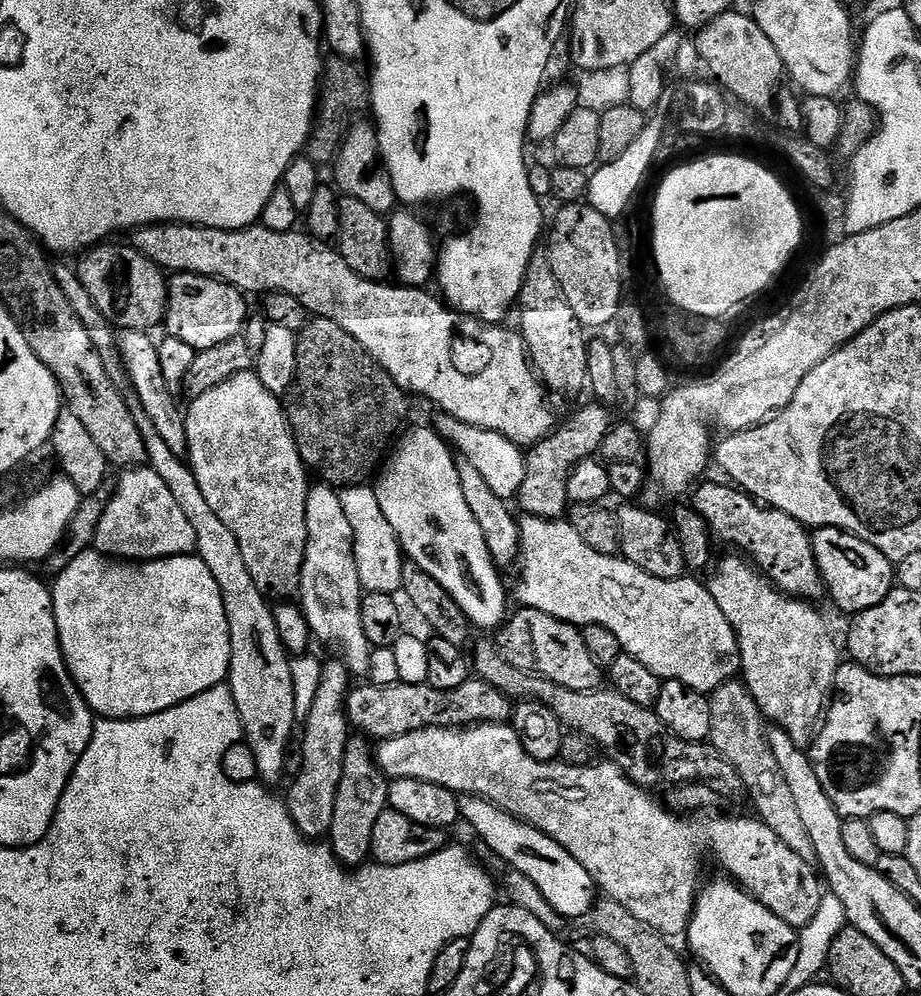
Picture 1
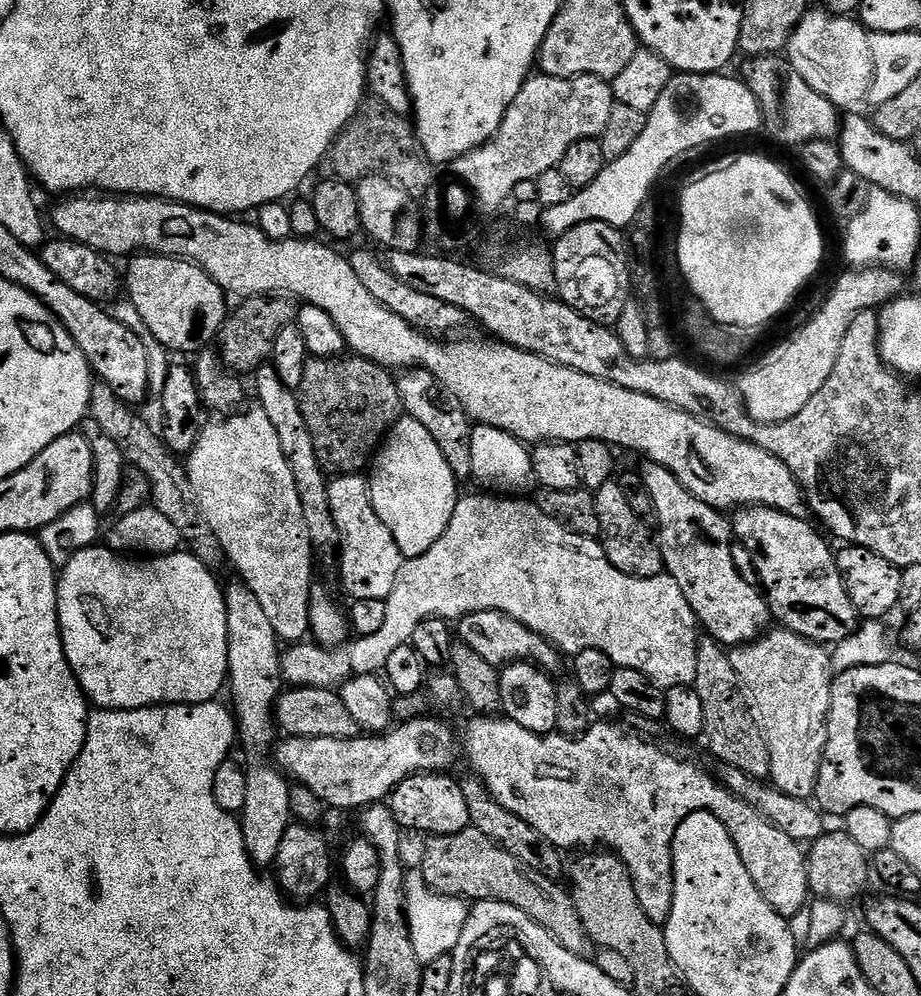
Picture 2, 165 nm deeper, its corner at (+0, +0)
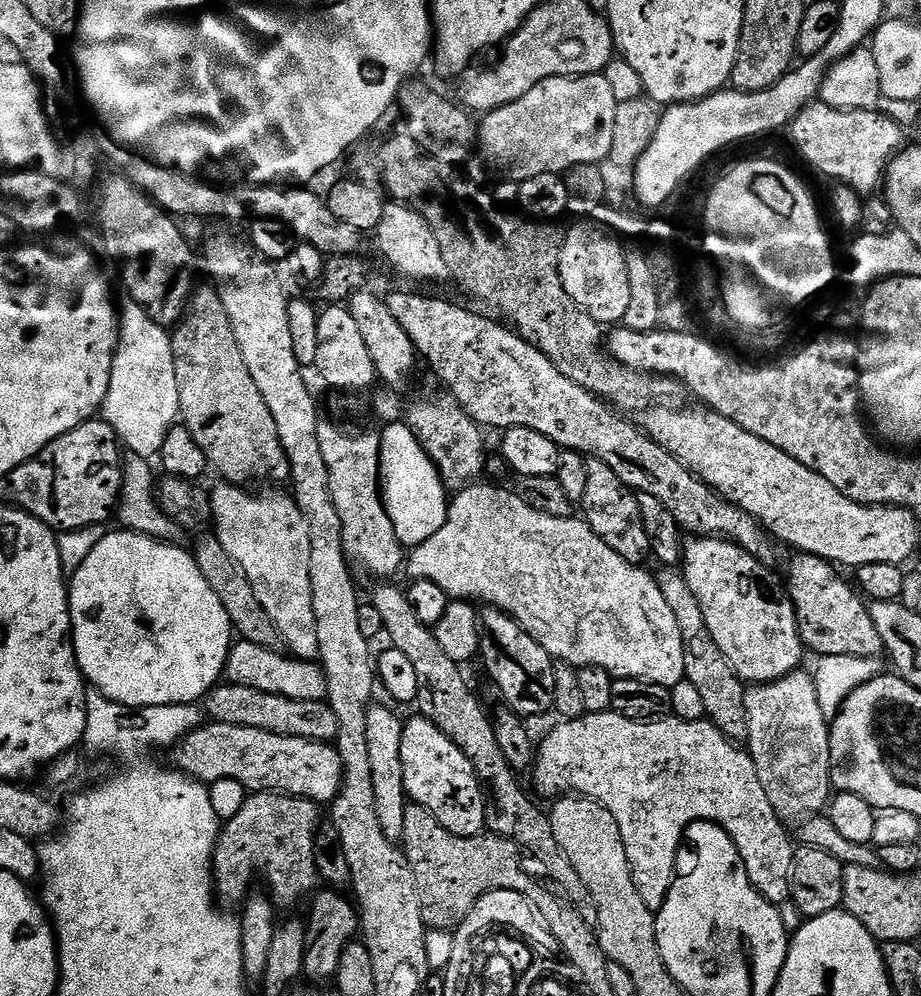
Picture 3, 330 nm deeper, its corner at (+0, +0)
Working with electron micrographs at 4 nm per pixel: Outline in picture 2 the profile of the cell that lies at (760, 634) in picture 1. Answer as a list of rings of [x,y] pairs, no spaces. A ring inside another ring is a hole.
[[[776,626],[750,644],[733,647],[728,657],[754,705],[756,725],[766,738],[772,787],[790,798],[812,800],[828,741],[834,679],[831,655],[812,640]]]

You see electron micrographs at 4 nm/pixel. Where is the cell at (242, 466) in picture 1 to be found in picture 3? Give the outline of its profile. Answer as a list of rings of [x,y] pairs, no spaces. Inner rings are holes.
[[[223,486],[224,488],[211,489],[212,497],[212,524],[214,525],[214,534],[222,542],[222,547],[226,549],[226,554],[230,554],[230,558],[234,558],[234,562],[238,566],[242,566],[242,570],[246,574],[246,578],[250,578],[250,586],[254,586],[254,594],[258,594],[258,602],[262,602],[262,607],[266,610],[266,614],[270,614],[270,618],[274,618],[274,626],[278,630],[278,634],[284,640],[284,648],[297,660],[319,661],[320,650],[318,648],[318,634],[316,633],[316,622],[314,614],[314,594],[310,590],[310,526],[306,526],[306,518],[302,518],[302,510],[298,510],[295,500],[291,495],[280,493],[280,490],[272,490],[276,492],[264,492],[261,496],[255,496],[249,489],[244,486]]]

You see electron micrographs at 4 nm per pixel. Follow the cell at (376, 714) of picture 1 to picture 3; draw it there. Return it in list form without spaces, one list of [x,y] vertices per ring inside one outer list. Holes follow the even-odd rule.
[[[221,683],[208,693],[202,704],[203,711],[209,721],[230,726],[250,726],[254,730],[266,730],[270,734],[283,736],[301,736],[307,740],[335,741],[338,734],[338,718],[334,718],[334,710],[323,700],[318,702],[302,702],[298,698],[282,698],[278,694],[266,694],[262,690],[250,690],[250,686]]]

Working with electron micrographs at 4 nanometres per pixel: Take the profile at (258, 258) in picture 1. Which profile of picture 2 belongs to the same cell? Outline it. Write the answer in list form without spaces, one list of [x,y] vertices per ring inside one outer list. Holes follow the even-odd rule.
[[[72,194],[61,200],[64,201],[53,210],[52,216],[50,212],[50,220],[56,223],[60,231],[57,233],[63,239],[77,240],[82,246],[90,246],[109,258],[131,258],[137,254],[177,256],[180,260],[197,264],[203,272],[210,274],[210,278],[214,278],[214,282],[218,282],[225,293],[233,297],[236,295],[236,298],[283,294],[299,298],[304,304],[318,306],[318,310],[326,310],[326,314],[334,318],[334,326],[342,330],[345,345],[355,355],[389,370],[425,368],[434,374],[434,378],[438,378],[443,388],[458,398],[458,402],[462,402],[466,414],[476,424],[506,430],[506,434],[529,446],[549,442],[577,445],[583,440],[601,440],[617,449],[629,448],[632,452],[641,452],[651,463],[666,466],[666,470],[670,470],[670,474],[674,474],[674,478],[678,478],[678,482],[682,482],[694,498],[706,502],[706,506],[711,508],[735,510],[749,504],[761,504],[791,516],[805,515],[804,492],[782,458],[774,458],[774,454],[762,450],[757,444],[726,434],[709,421],[686,414],[666,402],[658,402],[658,398],[614,386],[602,378],[590,378],[590,374],[570,370],[533,352],[523,352],[521,348],[503,344],[501,340],[452,338],[445,342],[426,332],[419,332],[410,326],[410,322],[398,318],[398,314],[386,310],[378,298],[371,296],[370,290],[362,286],[358,274],[354,274],[351,259],[335,252],[331,243],[319,244],[321,241],[316,238],[271,240],[262,234],[255,223],[243,224],[240,221],[243,219],[219,212],[205,212],[203,208],[192,208],[188,204],[179,204],[177,200],[163,200],[160,196]]]

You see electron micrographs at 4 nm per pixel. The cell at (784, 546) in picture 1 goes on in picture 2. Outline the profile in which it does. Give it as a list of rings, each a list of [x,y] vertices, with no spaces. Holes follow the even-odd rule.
[[[761,504],[737,508],[730,516],[735,543],[748,551],[760,575],[759,583],[773,621],[815,644],[834,646],[850,638],[862,618],[854,610],[854,602],[850,602],[850,594],[842,582],[834,548],[806,521]]]

